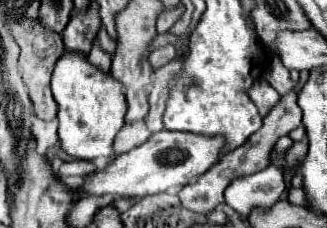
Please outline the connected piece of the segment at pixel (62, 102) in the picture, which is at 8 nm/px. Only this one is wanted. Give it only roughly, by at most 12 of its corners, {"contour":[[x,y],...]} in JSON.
{"contour":[[68,52],[54,68],[62,150],[112,156],[122,84]]}

